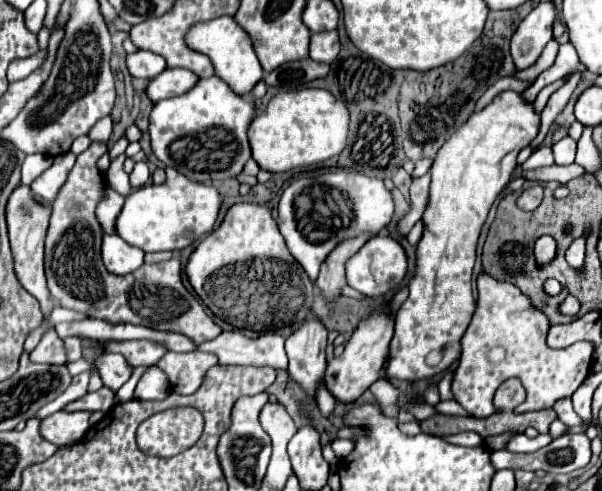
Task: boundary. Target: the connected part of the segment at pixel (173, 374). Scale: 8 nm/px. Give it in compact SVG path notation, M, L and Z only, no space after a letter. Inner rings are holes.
M166 353L158 367L168 375L168 381L172 385L172 391L178 391L182 395L190 395L200 387L200 381L204 373L218 363L218 357L212 353Z

